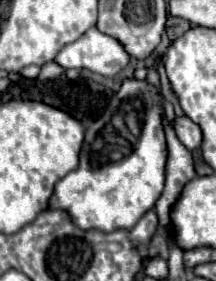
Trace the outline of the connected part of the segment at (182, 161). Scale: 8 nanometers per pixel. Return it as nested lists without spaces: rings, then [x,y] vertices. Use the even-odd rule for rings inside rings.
[[[162,111],[164,119],[164,131],[166,131],[166,143],[168,143],[168,163],[166,163],[166,187],[156,203],[156,213],[160,219],[160,227],[168,231],[170,227],[170,207],[174,205],[176,197],[180,195],[182,187],[196,177],[192,155],[190,151],[178,141],[170,121],[166,119],[166,113]]]

